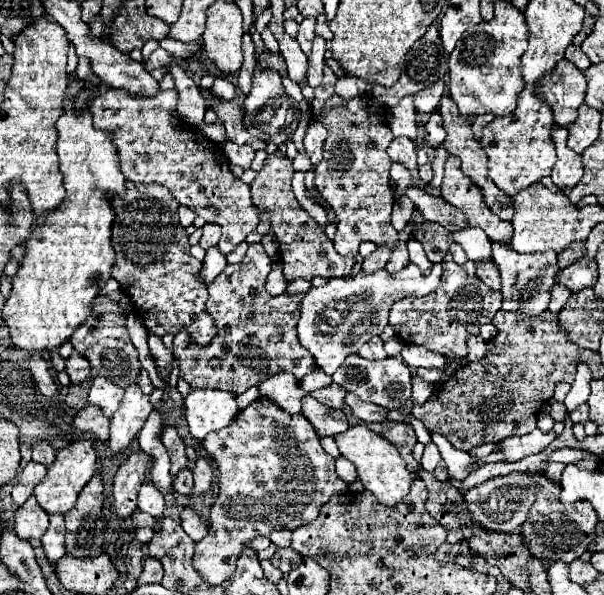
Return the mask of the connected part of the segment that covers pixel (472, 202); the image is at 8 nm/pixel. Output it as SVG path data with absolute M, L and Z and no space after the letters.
M449 155L445 161L445 177L441 185L441 197L455 205L467 217L469 225L481 227L487 237L503 247L509 247L513 237L513 225L509 221L501 221L483 201L481 189L471 183L467 175L463 175L457 157Z

